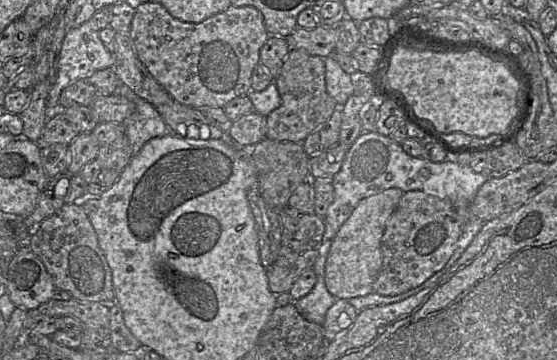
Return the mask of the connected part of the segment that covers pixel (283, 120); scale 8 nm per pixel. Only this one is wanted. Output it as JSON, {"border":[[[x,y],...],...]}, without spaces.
{"border":[[[303,49],[289,50],[274,82],[281,104],[266,116],[266,138],[270,140],[303,143],[307,136],[325,123],[337,109],[336,101],[326,90],[323,57],[310,55]]]}

